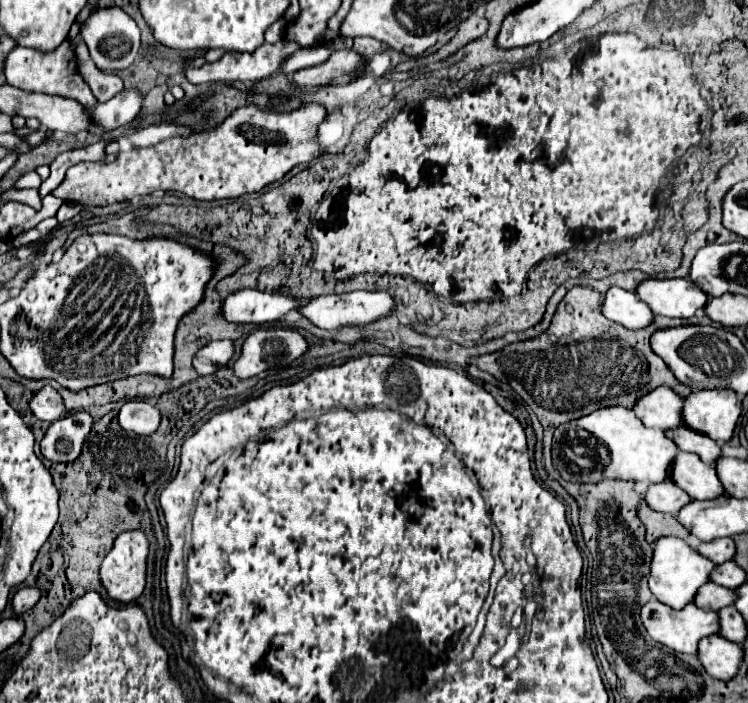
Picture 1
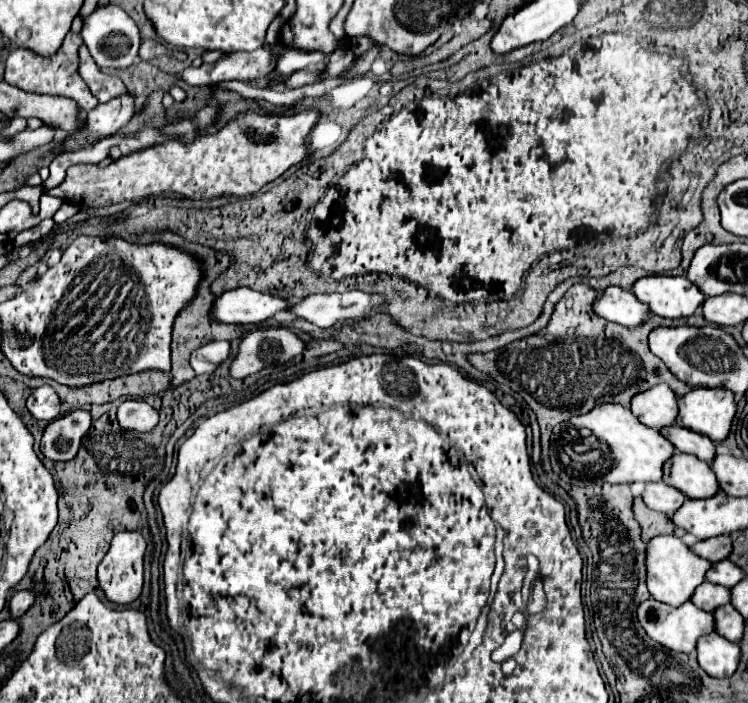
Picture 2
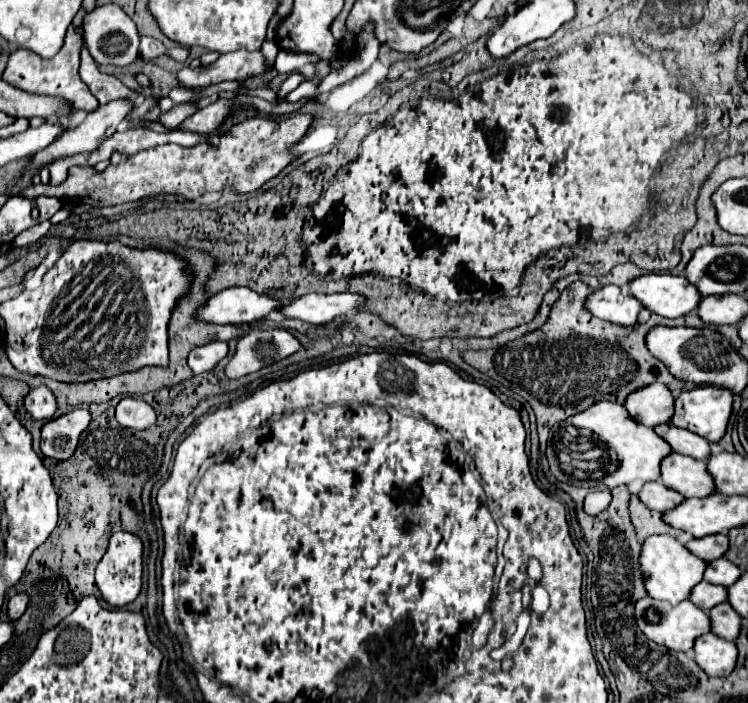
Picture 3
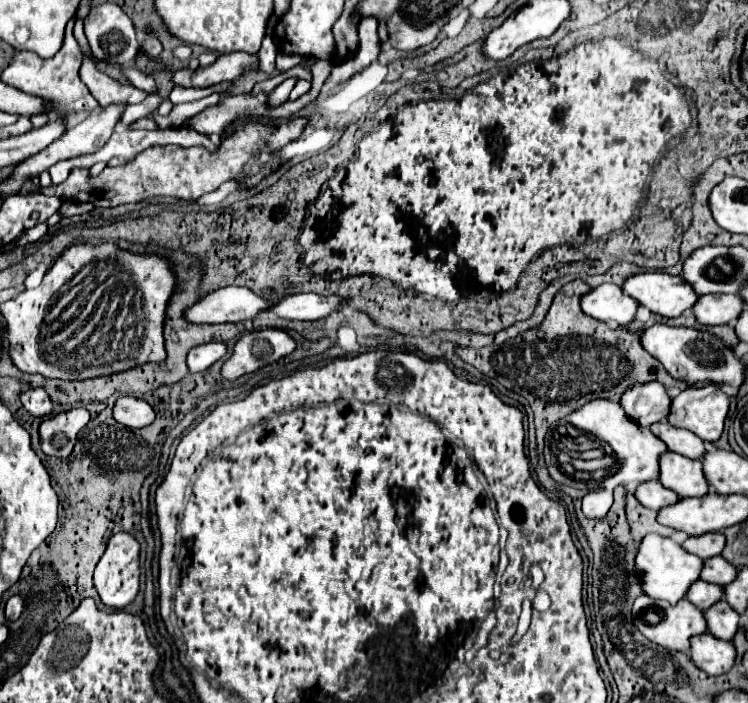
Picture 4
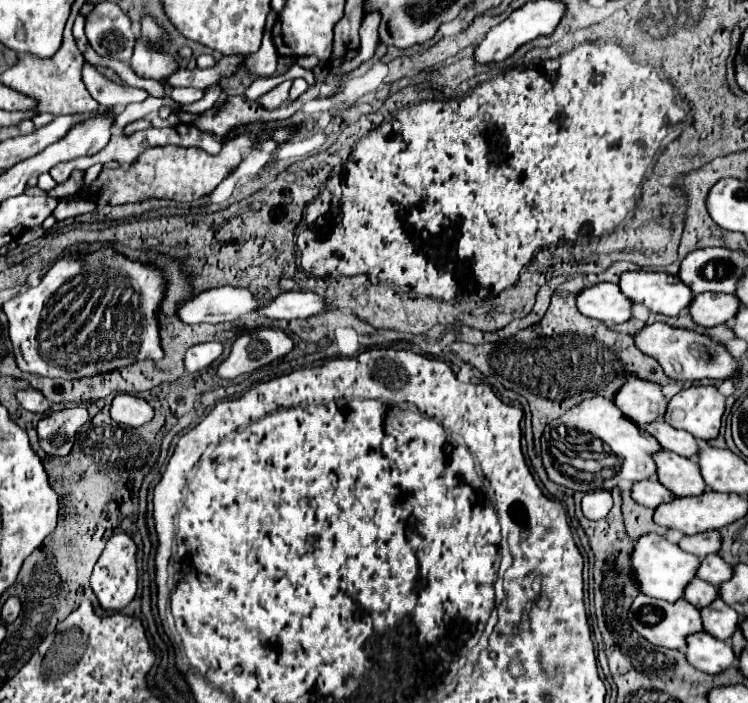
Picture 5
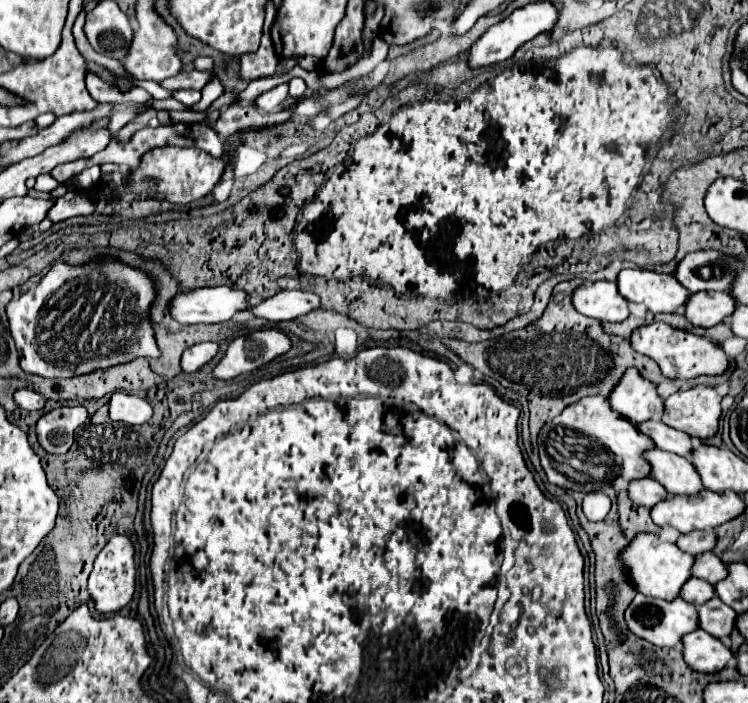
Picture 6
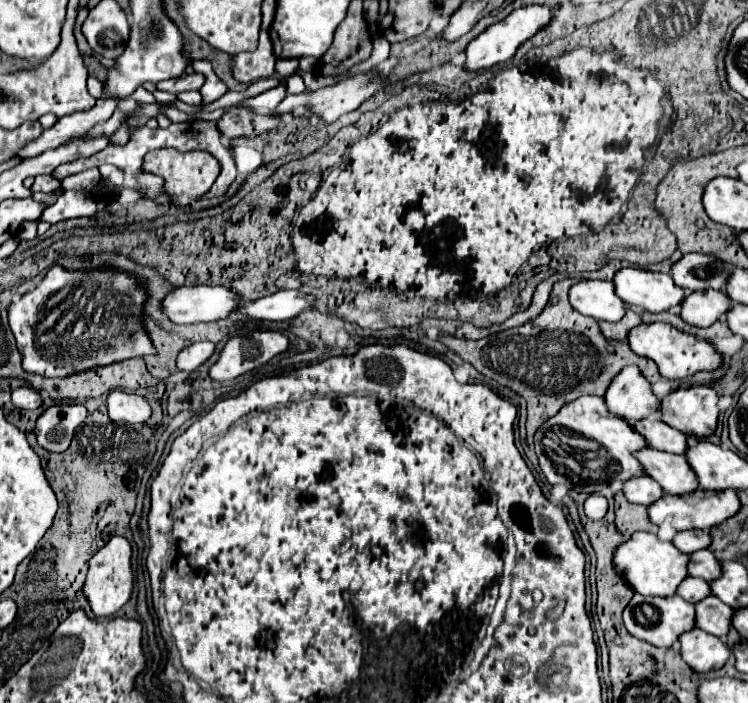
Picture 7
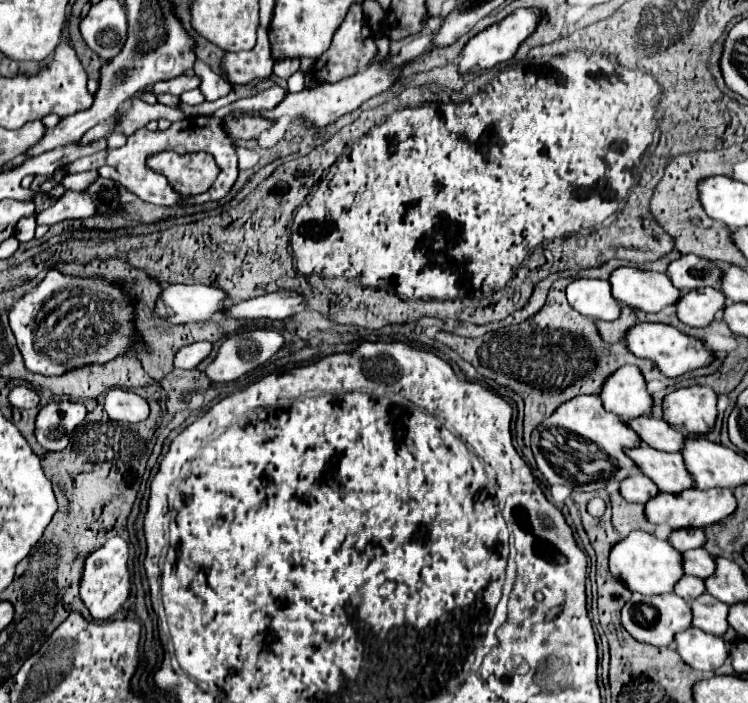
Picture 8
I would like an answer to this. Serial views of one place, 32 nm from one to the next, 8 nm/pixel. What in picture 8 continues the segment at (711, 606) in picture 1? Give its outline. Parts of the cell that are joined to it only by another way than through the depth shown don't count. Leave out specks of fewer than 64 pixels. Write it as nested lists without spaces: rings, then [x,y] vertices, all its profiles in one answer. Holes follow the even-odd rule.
[[[682,576],[676,586],[674,586],[674,594],[678,594],[680,598],[694,600],[696,596],[700,596],[704,592],[704,580],[696,578],[696,576]]]

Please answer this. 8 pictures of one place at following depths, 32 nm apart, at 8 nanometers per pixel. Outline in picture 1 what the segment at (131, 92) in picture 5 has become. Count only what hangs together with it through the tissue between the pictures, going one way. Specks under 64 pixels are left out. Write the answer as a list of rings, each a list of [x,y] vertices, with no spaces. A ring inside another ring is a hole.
[[[82,40],[76,48],[76,58],[78,58],[78,72],[84,78],[84,82],[90,86],[90,90],[98,102],[106,102],[124,90],[124,84],[116,74],[108,74],[108,72],[102,72],[96,68],[96,64],[92,62],[88,48]]]

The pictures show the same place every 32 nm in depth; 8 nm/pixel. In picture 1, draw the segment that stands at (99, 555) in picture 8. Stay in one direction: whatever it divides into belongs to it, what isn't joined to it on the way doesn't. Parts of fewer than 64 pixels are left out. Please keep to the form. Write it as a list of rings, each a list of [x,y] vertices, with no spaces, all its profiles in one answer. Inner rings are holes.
[[[132,530],[132,532],[122,532],[116,536],[112,550],[104,558],[100,566],[100,580],[102,586],[106,588],[108,596],[120,604],[134,602],[146,584],[146,556],[148,556],[148,540],[142,530]]]

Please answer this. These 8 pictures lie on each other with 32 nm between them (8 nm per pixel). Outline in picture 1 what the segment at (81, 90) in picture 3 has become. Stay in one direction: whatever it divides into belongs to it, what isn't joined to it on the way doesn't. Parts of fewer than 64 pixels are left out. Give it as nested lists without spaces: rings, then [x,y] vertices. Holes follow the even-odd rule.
[[[66,38],[60,48],[56,48],[56,52],[36,52],[34,48],[20,48],[16,46],[4,64],[4,72],[6,72],[6,82],[14,88],[28,88],[30,92],[42,92],[42,94],[56,94],[56,96],[64,96],[64,98],[74,98],[76,102],[80,102],[86,110],[92,110],[98,100],[94,98],[94,94],[90,92],[88,84],[82,80],[82,76],[78,74],[78,62],[76,62],[76,40]]]

